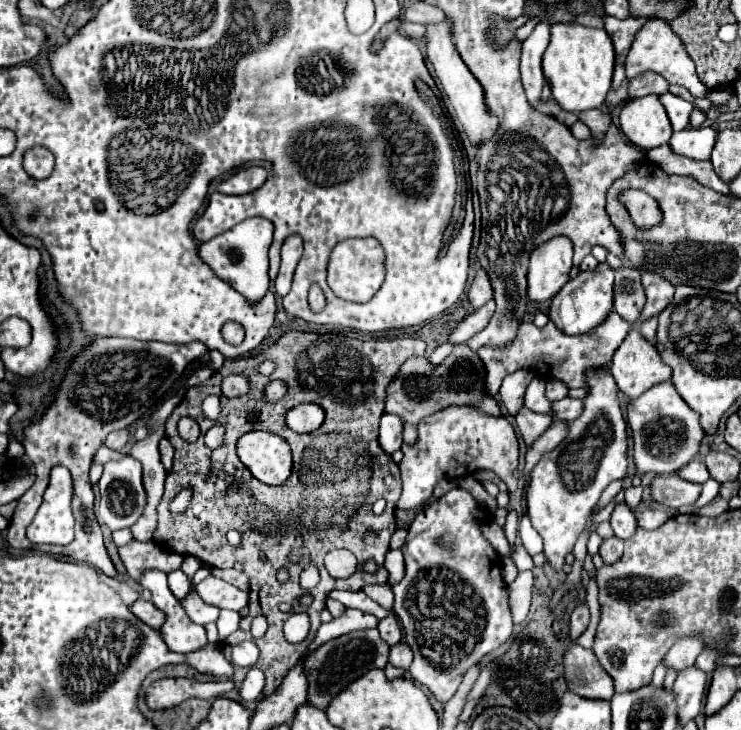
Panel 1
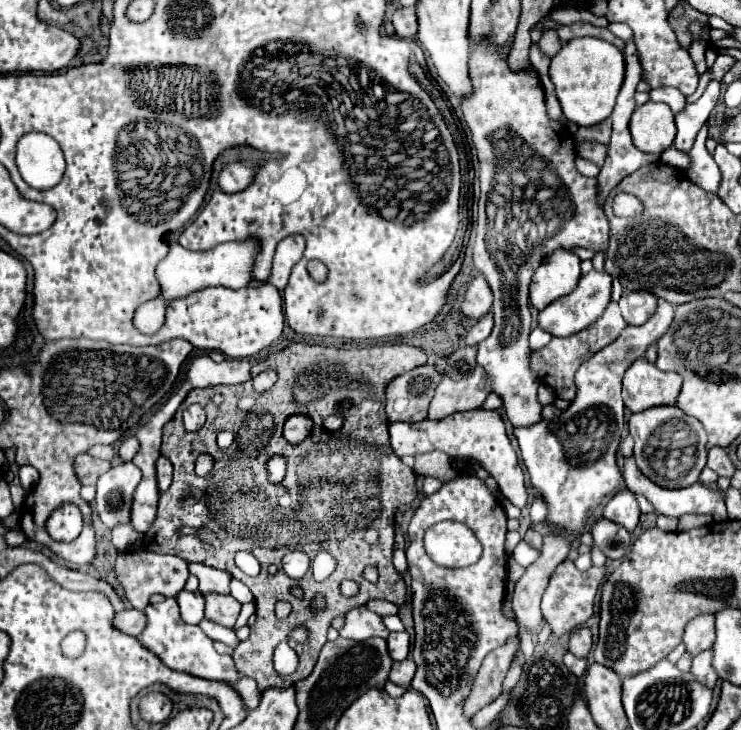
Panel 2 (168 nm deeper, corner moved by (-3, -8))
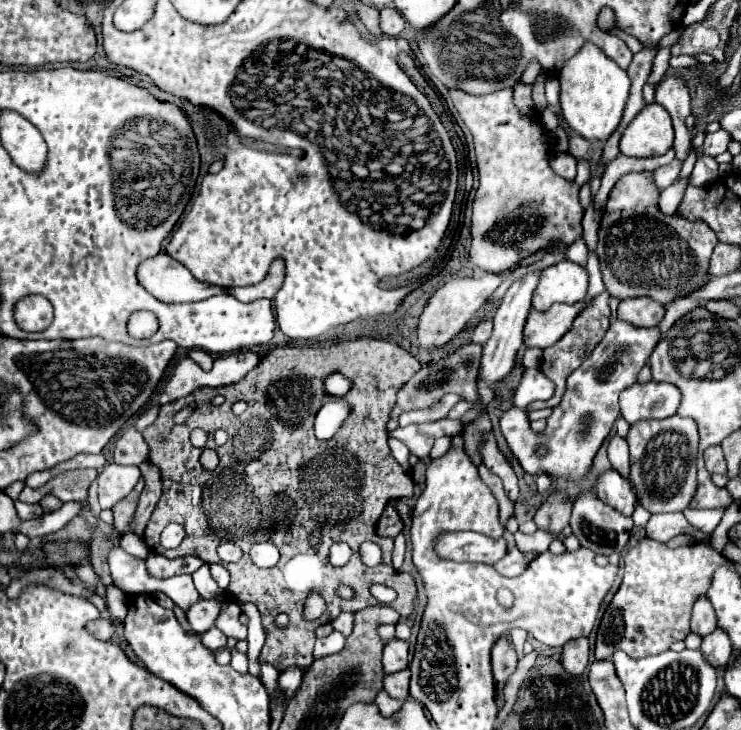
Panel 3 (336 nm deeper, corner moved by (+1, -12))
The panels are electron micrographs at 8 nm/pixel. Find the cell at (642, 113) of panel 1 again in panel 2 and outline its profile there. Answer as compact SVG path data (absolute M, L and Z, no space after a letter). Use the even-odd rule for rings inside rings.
M647 102L635 108L629 130L641 152L663 154L675 140L675 114L667 104Z

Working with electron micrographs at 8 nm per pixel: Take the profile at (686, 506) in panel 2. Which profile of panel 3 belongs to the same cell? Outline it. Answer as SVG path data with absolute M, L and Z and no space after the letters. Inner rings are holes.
M613 436L609 442L609 460L613 464L613 468L617 468L617 472L629 480L629 450L627 450L627 442L619 436Z

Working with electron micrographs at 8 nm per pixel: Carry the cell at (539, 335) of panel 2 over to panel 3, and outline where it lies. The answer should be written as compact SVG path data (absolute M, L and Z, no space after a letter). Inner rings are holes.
M525 348L523 366L525 368L537 368L539 362L541 362L541 356L543 356L543 350L541 348Z

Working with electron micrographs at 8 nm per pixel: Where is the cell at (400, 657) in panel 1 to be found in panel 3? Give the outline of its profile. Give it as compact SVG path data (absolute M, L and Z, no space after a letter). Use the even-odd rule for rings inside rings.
M409 668L385 676L385 690L389 696L407 700L409 698Z

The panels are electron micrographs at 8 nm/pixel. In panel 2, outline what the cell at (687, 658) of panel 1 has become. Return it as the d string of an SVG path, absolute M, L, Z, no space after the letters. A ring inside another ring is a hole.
M701 614L701 616L693 618L687 624L683 642L685 642L687 652L691 656L697 656L699 652L713 646L713 642L715 642L715 624L713 624L713 620L715 620L713 614Z

